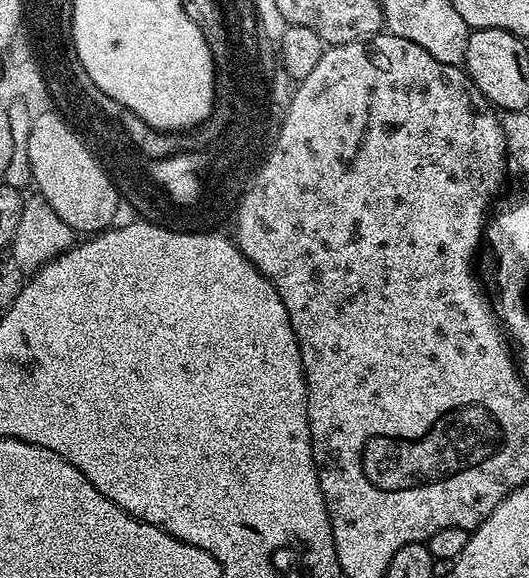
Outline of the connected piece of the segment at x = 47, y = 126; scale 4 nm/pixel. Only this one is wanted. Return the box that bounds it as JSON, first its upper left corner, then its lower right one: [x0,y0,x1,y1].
[28,111,121,234]

